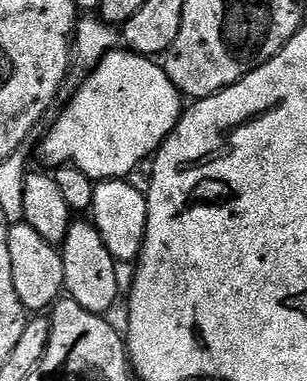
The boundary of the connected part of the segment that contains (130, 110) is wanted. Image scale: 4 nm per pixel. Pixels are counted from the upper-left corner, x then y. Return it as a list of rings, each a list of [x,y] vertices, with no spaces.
[[[118,47],[88,70],[89,78],[77,89],[69,106],[57,117],[41,145],[42,166],[73,165],[94,183],[128,178],[140,161],[148,162],[171,135],[183,112],[183,98],[164,68],[154,58],[141,57]]]

